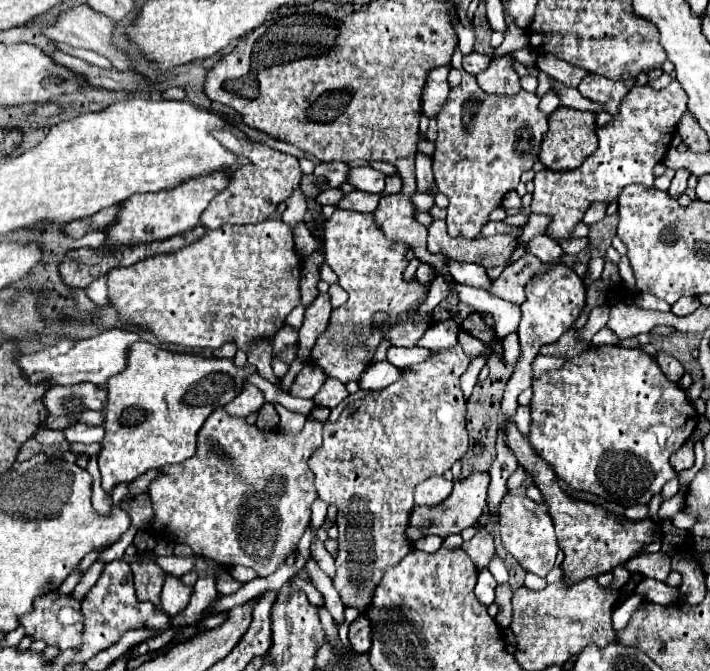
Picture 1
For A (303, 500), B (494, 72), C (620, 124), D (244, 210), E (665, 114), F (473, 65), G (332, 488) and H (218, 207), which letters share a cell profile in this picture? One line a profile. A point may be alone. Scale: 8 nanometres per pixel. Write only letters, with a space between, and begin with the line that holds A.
A
B
C E
D H
F
G

